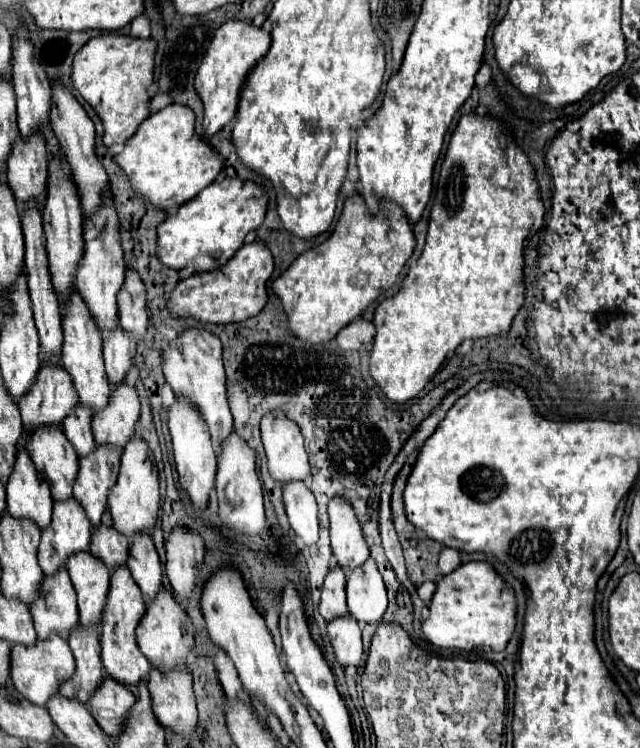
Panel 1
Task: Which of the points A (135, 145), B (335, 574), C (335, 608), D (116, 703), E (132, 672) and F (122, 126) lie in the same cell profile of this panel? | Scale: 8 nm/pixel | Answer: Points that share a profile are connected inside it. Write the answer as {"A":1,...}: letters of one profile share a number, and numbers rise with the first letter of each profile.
{"A":1,"B":2,"C":2,"D":3,"E":4,"F":5}

